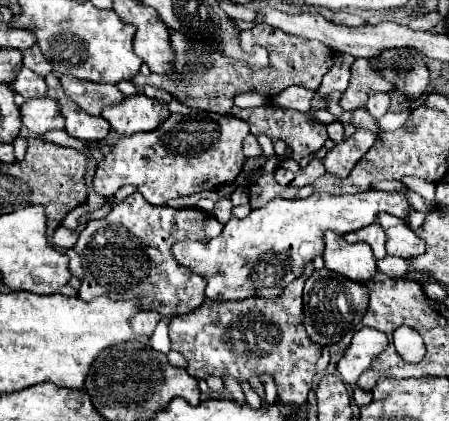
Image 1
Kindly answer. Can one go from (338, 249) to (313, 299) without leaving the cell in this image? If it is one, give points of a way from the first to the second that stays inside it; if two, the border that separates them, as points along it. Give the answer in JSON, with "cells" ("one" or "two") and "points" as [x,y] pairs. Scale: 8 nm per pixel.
{"cells":"two","points":[[325,267],[328,270],[335,272],[336,274],[341,274],[343,277],[353,280],[354,282],[359,282],[360,284],[366,285]]}

